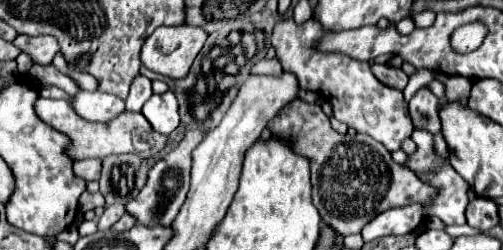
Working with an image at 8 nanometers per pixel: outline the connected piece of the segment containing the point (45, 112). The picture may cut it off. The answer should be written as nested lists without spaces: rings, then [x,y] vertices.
[[[47,98],[37,100],[35,112],[43,122],[47,122],[55,130],[59,130],[71,138],[73,144],[69,148],[69,156],[73,160],[105,158],[111,154],[137,154],[141,158],[151,158],[151,156],[159,154],[167,142],[167,136],[155,132],[151,128],[151,124],[147,124],[147,118],[141,112],[123,112],[111,122],[89,122],[89,120],[83,120],[79,114],[75,114],[69,102],[47,100]]]

